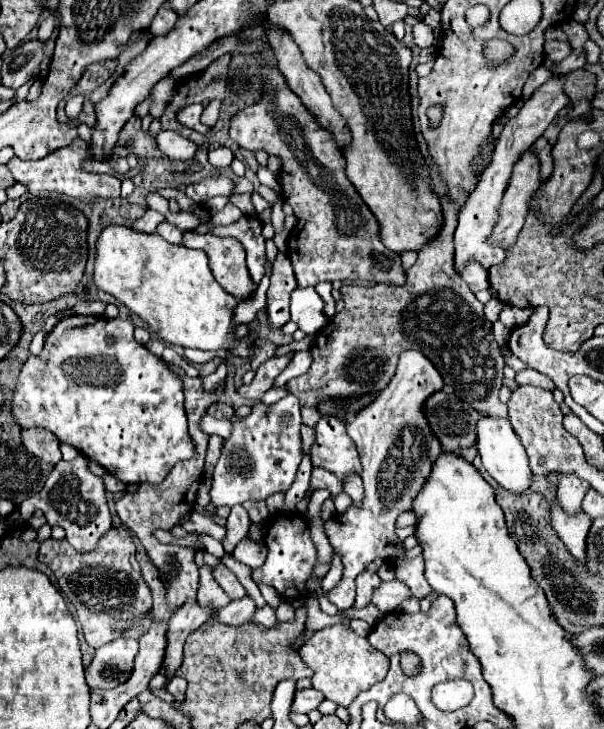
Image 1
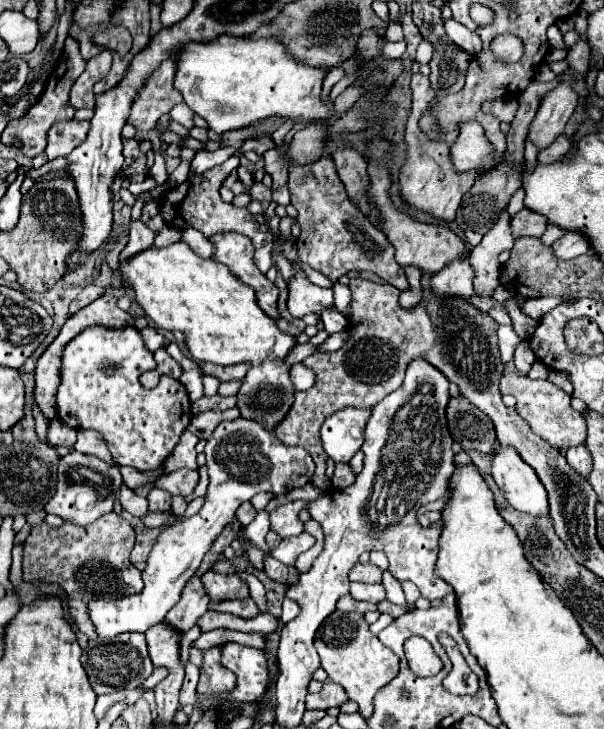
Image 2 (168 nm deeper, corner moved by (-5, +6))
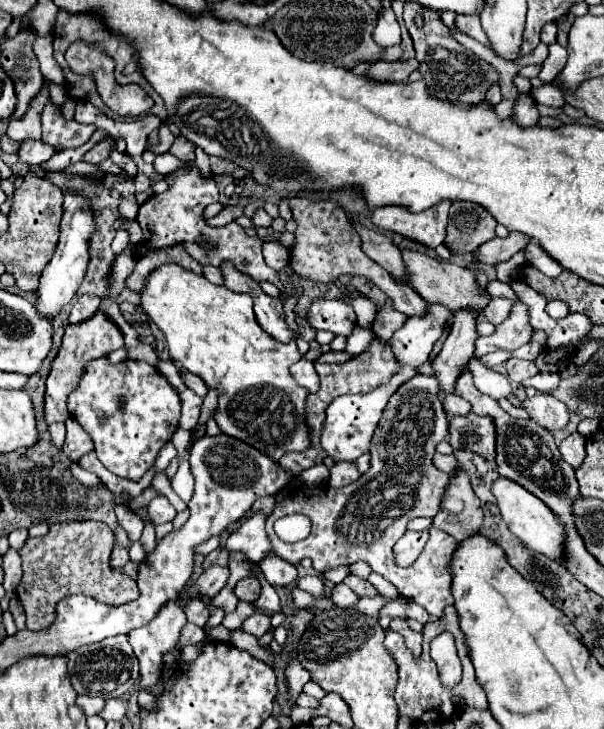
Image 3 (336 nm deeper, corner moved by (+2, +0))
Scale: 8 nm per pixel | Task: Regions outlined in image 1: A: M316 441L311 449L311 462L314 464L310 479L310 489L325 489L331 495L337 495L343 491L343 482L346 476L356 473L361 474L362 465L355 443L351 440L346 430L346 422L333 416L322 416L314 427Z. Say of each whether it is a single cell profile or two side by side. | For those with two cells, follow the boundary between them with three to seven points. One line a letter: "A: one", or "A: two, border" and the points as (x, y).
A: two, border (314, 465), (319, 464), (326, 470), (330, 470), (342, 482)

